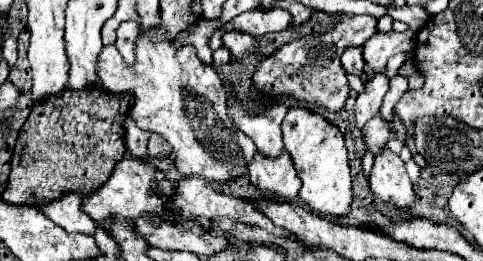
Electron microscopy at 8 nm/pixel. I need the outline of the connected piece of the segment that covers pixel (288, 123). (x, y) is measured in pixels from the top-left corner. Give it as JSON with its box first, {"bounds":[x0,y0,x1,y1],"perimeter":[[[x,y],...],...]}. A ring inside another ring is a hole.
{"bounds":[283,108,353,216],"perimeter":[[[291,108],[283,120],[283,142],[299,178],[303,180],[299,198],[309,206],[309,210],[319,216],[347,216],[351,212],[353,190],[343,134],[323,116],[313,114],[307,108]]]}

